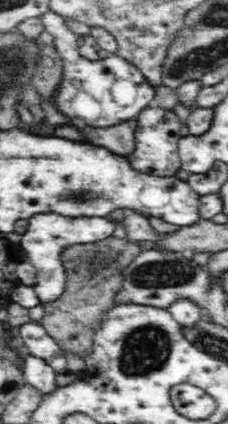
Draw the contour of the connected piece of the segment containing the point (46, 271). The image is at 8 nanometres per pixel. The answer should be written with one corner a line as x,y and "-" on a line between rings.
37,214
29,220
29,228
21,238
27,260
36,268
36,279
32,284
42,305
54,302
64,292
67,272
61,262
61,251
77,244
90,244
110,238
116,229
116,222
107,217
65,218
59,214

